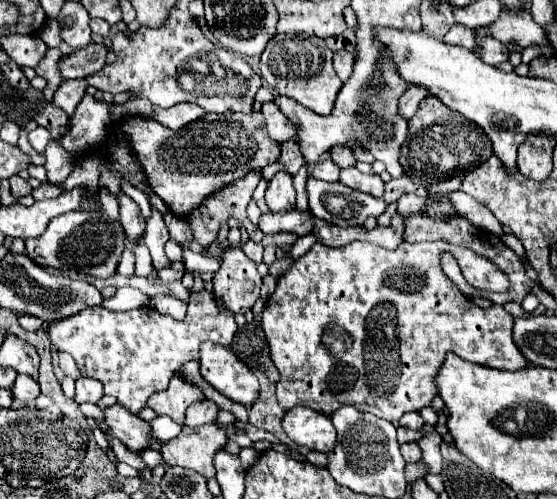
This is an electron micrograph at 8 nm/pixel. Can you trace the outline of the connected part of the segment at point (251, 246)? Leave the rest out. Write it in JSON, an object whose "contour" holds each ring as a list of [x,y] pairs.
{"contour":[[[248,240],[246,244],[242,244],[242,250],[244,250],[244,254],[246,254],[250,260],[254,260],[256,264],[262,262],[262,252],[264,252],[264,248],[262,248],[260,244],[254,244],[252,240]]]}

